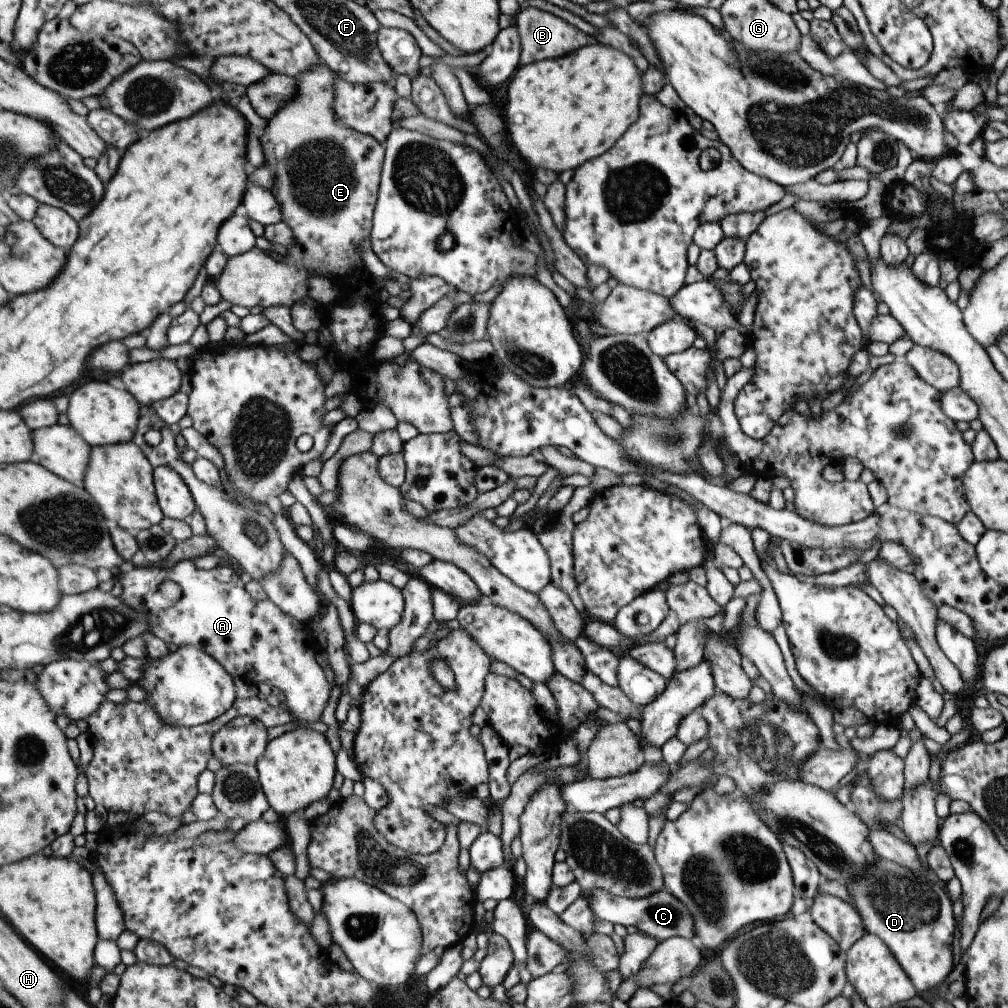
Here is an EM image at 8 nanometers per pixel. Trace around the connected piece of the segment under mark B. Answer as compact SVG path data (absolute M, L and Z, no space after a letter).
M520 8L515 20L522 38L522 65L567 56L567 54L571 54L575 50L578 51L580 48L590 44L603 46L594 37L583 33L583 30L579 30L569 22L537 8Z

